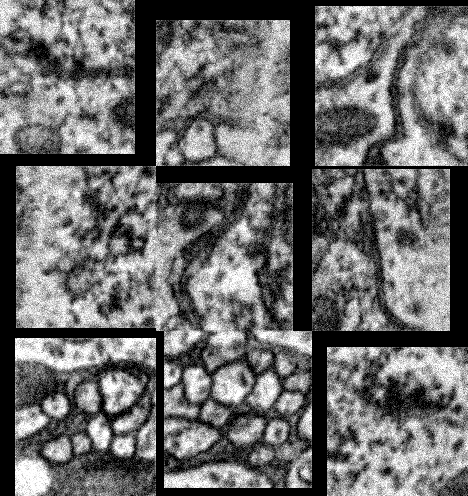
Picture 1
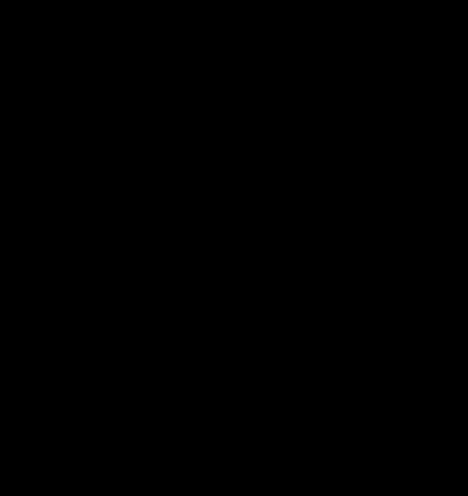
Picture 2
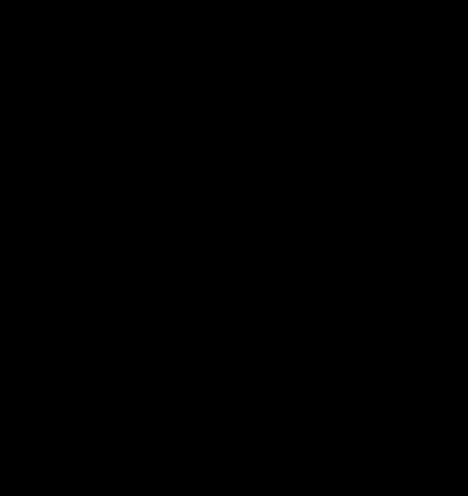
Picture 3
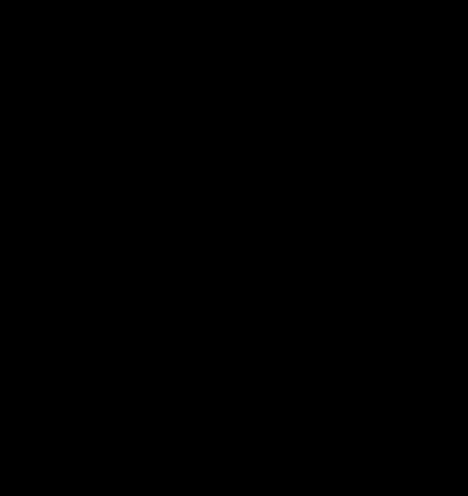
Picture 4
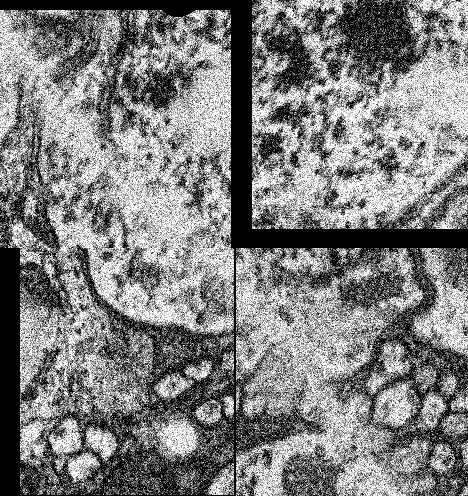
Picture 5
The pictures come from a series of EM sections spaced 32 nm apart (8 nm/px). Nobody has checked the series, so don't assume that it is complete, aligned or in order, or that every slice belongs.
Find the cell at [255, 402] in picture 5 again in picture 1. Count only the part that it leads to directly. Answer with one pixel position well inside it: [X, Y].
[121, 447]

